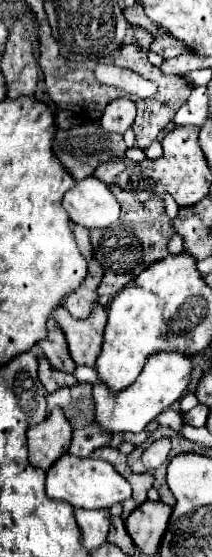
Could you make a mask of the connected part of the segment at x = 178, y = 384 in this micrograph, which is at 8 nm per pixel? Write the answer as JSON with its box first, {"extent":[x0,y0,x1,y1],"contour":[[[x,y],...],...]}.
{"extent":[75,351,193,433],"contour":[[[159,351],[159,353],[151,353],[147,357],[147,363],[141,371],[141,375],[137,377],[137,381],[133,385],[129,385],[125,391],[121,393],[111,393],[105,389],[105,385],[99,381],[95,369],[87,367],[87,365],[79,365],[75,369],[75,377],[81,383],[91,383],[93,385],[93,395],[95,395],[95,421],[111,431],[111,433],[139,433],[147,427],[147,423],[151,423],[161,411],[165,411],[167,407],[171,407],[175,401],[179,401],[191,381],[193,381],[193,355],[187,353],[179,353],[179,351]]]}

